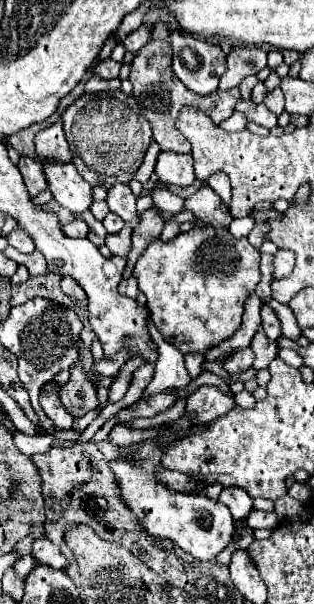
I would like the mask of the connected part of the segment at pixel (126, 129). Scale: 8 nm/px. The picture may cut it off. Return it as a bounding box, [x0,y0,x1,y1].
[62,90,152,186]

